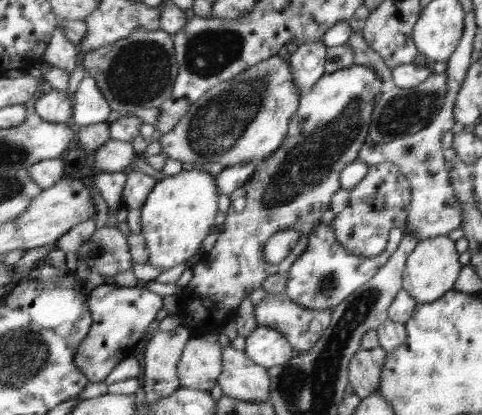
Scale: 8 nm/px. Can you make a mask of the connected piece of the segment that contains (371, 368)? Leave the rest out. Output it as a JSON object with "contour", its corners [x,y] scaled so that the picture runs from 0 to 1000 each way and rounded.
{"contour":[[[788,836],[747,841],[724,867],[720,911],[732,945],[747,959],[774,949],[790,925],[790,901],[805,848]]]}

